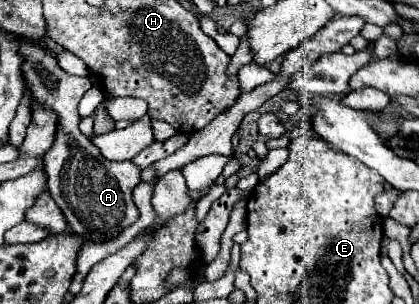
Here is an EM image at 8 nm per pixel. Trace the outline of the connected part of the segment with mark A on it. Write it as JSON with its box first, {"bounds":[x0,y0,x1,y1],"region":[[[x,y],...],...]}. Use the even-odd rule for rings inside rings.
{"bounds":[18,37,140,243],"region":[[[18,37],[18,51],[22,51],[22,73],[26,75],[26,87],[42,107],[50,107],[58,115],[56,139],[44,155],[44,171],[48,175],[48,191],[56,205],[62,209],[74,235],[84,241],[104,243],[118,237],[126,227],[138,219],[138,209],[132,201],[132,191],[140,183],[140,169],[132,161],[106,161],[98,147],[90,143],[78,129],[78,101],[92,87],[88,77],[74,77],[62,71],[56,61],[56,53],[46,45]]]}

